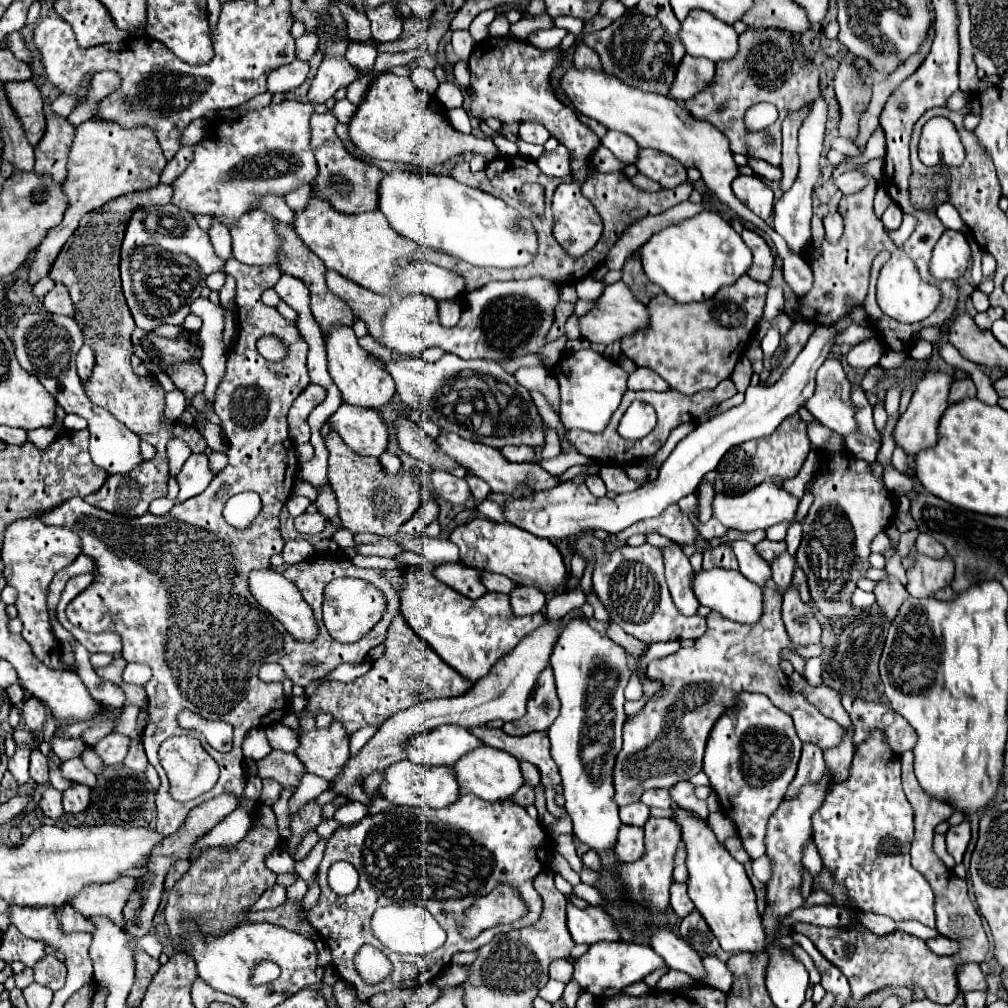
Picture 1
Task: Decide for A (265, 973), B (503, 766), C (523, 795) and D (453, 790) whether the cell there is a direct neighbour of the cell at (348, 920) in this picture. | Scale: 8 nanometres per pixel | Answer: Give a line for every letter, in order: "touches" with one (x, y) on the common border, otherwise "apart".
A: apart
B: touches (482, 798)
C: touches (517, 804)
D: touches (428, 806)

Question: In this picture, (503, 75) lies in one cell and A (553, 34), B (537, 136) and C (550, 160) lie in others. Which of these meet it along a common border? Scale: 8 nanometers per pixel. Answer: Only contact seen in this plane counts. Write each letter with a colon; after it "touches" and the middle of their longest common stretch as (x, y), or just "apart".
A: touches (540, 48)
B: touches (539, 124)
C: touches (571, 155)

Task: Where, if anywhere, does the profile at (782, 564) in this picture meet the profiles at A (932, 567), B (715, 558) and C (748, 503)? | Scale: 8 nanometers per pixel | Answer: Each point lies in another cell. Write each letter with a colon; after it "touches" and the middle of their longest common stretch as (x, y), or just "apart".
A: apart
B: apart
C: apart

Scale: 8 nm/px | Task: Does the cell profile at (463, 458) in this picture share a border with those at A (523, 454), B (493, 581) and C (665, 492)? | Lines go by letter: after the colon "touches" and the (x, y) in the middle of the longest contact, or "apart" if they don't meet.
A: touches (511, 461)
B: apart
C: touches (546, 488)

